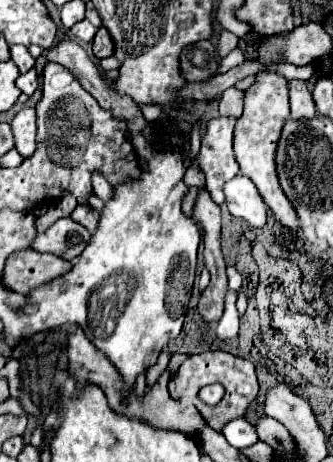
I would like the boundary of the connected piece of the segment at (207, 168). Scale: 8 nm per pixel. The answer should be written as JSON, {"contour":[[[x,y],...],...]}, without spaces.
{"contour":[[[234,116],[212,118],[206,124],[206,134],[200,152],[196,154],[196,162],[206,176],[208,190],[216,204],[224,202],[224,184],[240,172],[232,150],[236,120],[238,118]]]}

